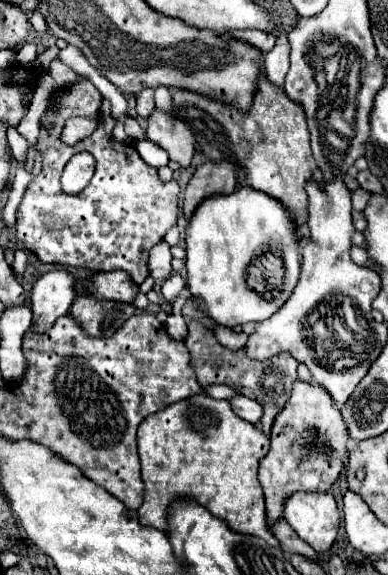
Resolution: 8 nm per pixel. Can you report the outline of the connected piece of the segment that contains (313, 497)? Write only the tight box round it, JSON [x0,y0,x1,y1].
[283,493,339,553]

